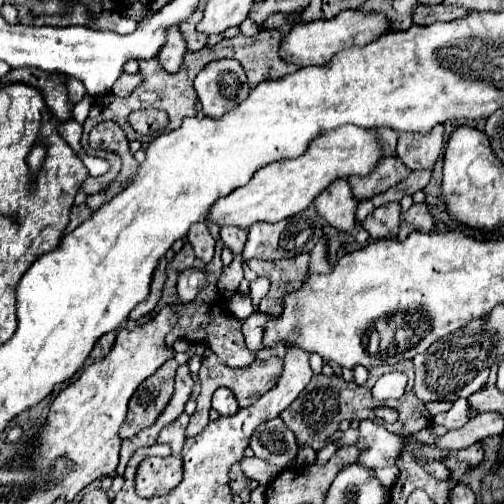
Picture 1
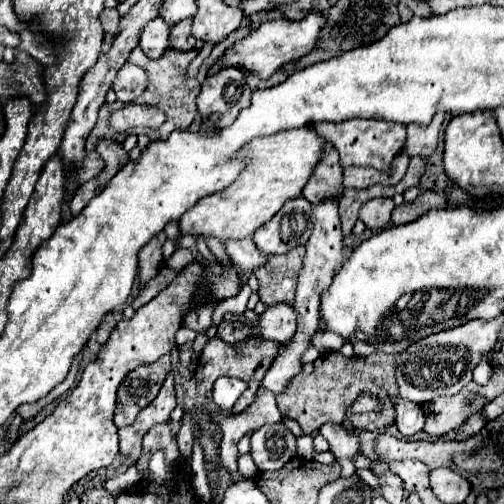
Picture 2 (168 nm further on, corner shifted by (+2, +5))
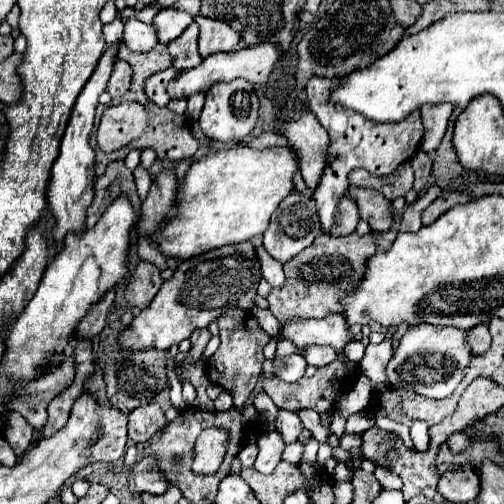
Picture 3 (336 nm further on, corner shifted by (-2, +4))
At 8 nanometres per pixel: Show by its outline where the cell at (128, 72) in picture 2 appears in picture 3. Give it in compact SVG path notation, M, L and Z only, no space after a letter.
M116 59L110 81L106 85L106 91L112 95L112 99L120 99L128 91L130 77L132 77L132 67L128 67L128 63Z

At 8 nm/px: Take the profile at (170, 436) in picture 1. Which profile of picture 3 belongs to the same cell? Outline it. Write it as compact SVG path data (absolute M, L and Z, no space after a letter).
M144 457L142 461L134 463L128 473L128 491L136 495L142 495L142 493L162 495L168 489L168 485L160 477L162 475L160 475L160 469L156 467L156 459Z

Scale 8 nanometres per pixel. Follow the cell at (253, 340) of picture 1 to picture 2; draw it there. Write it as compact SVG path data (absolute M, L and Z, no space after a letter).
M276 304L270 306L258 318L258 322L248 322L248 326L252 328L256 338L288 342L296 330L296 312L288 304Z

